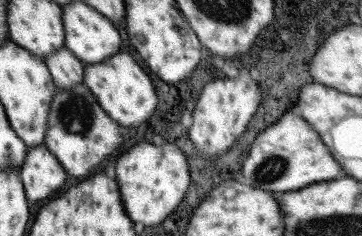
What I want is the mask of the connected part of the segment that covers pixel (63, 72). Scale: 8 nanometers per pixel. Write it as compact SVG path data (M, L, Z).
M63 46L59 50L55 50L55 52L51 52L46 58L47 60L44 60L44 64L55 87L63 88L63 90L71 90L71 88L75 88L75 84L83 82L83 65L67 47Z

